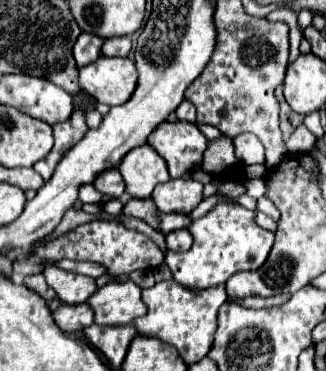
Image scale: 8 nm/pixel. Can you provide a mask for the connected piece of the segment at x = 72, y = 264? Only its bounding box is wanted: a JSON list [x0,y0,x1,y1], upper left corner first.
[55,259,107,279]

